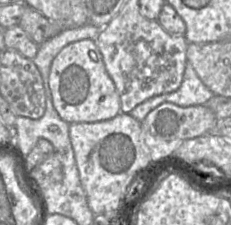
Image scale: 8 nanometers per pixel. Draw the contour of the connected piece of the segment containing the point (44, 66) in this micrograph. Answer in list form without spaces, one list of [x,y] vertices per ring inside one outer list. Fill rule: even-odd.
[[[90,23],[85,24],[78,28],[72,28],[65,31],[60,32],[59,34],[51,37],[43,44],[41,44],[38,48],[38,52],[36,56],[32,59],[34,64],[39,69],[44,83],[46,84],[46,105],[47,105],[47,87],[48,87],[48,77],[51,68],[51,64],[56,55],[67,45],[78,42],[84,39],[95,39],[102,28],[96,27]]]

